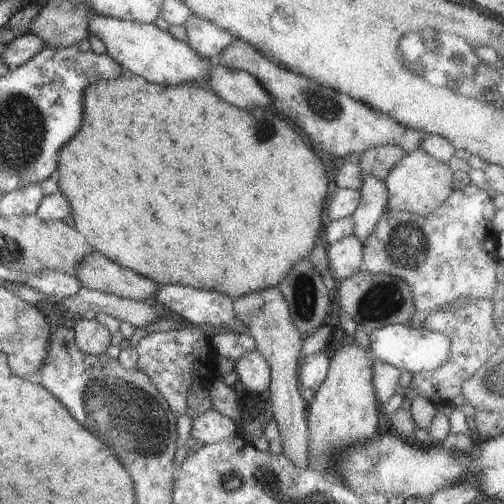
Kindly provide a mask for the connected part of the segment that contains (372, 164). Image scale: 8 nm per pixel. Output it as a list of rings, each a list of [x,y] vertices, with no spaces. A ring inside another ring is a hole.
[[[395,145],[371,147],[360,153],[361,158],[359,158],[358,167],[362,174],[362,180],[371,175],[382,181],[389,170],[406,154],[402,148]]]

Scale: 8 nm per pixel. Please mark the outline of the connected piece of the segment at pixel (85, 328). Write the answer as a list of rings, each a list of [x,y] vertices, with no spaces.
[[[77,318],[73,330],[75,346],[81,352],[90,355],[105,353],[109,346],[110,334],[107,327],[98,323],[95,318]]]

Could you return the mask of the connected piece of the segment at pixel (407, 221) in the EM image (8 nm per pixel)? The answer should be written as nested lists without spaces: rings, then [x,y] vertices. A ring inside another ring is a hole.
[[[471,183],[461,190],[452,190],[451,194],[427,215],[419,216],[407,211],[384,209],[368,239],[362,244],[360,269],[371,274],[383,273],[401,279],[412,294],[414,309],[426,314],[445,308],[445,305],[461,295],[471,301],[490,299],[495,286],[494,270],[498,260],[496,255],[497,234],[491,227],[494,211],[490,191],[479,189]]]

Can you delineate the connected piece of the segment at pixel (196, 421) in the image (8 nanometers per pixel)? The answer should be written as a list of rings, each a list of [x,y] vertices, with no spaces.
[[[208,409],[192,419],[188,442],[202,444],[217,442],[240,433],[240,427],[234,420]]]

